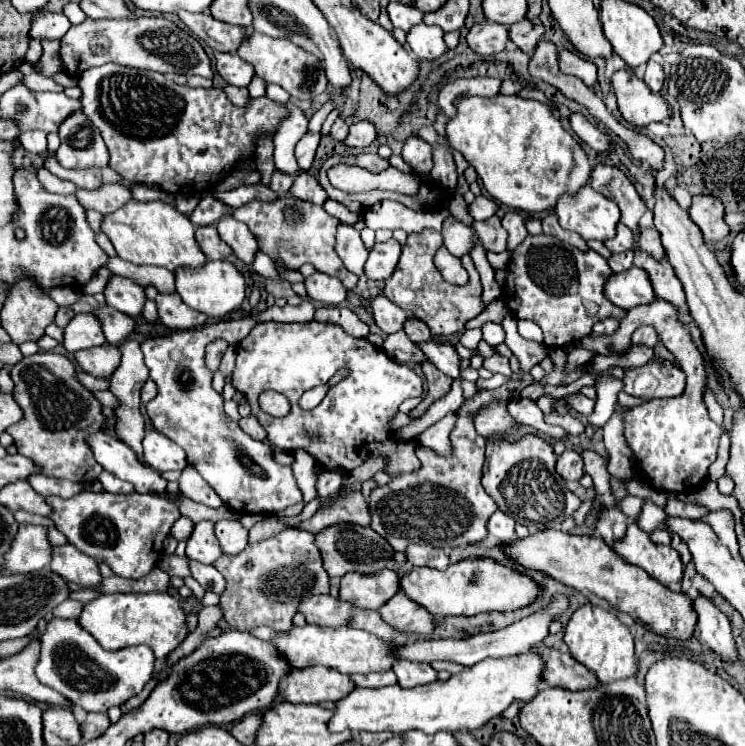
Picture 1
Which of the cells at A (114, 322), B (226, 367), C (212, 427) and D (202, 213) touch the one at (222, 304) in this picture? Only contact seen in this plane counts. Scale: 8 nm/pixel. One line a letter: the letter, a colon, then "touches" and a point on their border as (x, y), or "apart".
A: apart
B: apart
C: touches (218, 318)
D: apart

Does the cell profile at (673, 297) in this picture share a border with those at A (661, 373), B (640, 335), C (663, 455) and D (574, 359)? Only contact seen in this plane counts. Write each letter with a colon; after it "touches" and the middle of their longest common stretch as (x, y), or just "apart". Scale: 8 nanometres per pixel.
A: apart
B: apart
C: touches (675, 309)
D: apart

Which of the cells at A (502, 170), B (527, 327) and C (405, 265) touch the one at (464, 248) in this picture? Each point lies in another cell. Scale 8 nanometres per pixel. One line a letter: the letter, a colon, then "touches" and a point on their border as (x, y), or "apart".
A: apart
B: apart
C: touches (441, 238)

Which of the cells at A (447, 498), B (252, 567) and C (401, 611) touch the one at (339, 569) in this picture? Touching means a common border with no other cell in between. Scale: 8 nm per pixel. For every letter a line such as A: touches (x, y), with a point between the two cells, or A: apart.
A: touches (382, 537)
B: touches (314, 543)
C: apart

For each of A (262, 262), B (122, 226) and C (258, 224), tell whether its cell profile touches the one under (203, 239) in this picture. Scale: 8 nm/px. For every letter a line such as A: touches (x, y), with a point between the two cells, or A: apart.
A: apart
B: touches (198, 244)
C: apart

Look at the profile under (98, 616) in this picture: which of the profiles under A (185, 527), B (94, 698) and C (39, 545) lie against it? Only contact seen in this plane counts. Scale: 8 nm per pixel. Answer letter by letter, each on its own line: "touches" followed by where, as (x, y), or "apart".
A: apart
B: touches (116, 649)
C: apart

